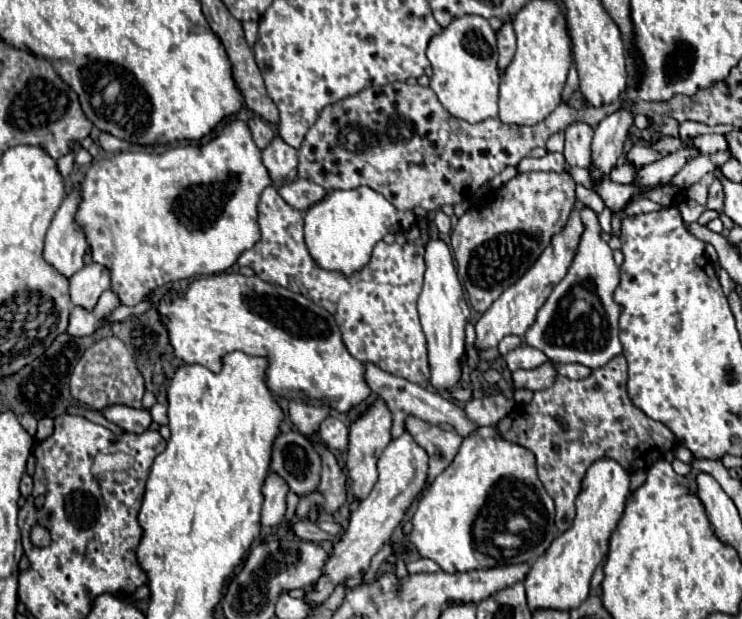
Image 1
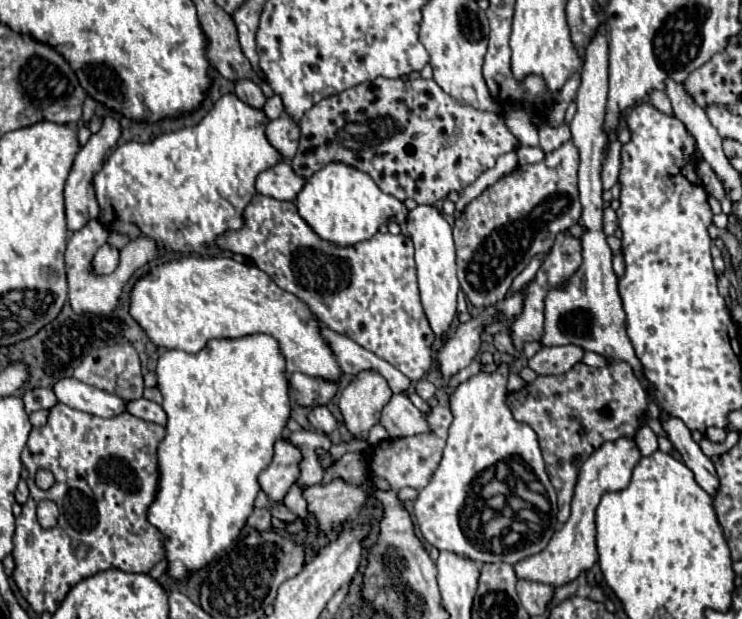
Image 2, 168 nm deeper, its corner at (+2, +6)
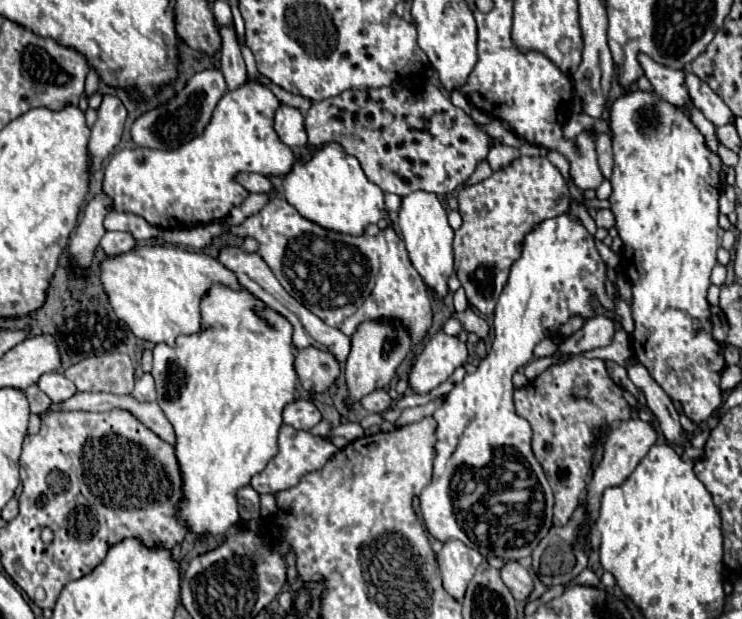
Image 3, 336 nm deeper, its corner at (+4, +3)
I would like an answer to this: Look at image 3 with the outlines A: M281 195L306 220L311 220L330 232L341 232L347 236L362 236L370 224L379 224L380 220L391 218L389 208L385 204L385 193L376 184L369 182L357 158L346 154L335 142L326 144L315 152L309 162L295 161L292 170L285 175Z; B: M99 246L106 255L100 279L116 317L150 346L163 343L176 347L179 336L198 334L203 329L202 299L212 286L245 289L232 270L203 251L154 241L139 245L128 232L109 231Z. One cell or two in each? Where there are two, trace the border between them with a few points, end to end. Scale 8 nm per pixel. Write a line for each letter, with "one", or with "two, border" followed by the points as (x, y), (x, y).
A: one
B: two, border (138, 244), (130, 251), (106, 257)

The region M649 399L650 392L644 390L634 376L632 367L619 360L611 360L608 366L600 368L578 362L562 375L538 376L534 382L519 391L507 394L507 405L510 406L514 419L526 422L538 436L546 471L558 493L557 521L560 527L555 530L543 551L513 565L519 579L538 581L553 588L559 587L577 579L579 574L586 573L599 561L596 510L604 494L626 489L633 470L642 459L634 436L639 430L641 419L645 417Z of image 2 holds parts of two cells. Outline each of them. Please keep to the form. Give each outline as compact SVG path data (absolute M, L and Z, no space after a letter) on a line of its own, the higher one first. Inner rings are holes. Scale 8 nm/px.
M611 360L608 366L600 368L589 367L582 362L576 363L570 371L562 375L538 376L538 378L515 393L507 394L507 405L512 410L514 419L530 425L534 429L544 458L545 468L551 483L558 493L558 525L563 525L571 515L571 501L577 485L577 478L582 464L593 451L598 450L603 443L616 441L620 437L632 437L639 430L639 424L645 417L650 399L650 392L642 387L634 376L632 367L625 361Z
M627 436L603 443L598 450L593 451L580 468L571 501L570 518L555 530L548 546L543 551L513 565L516 576L519 579L538 581L554 588L565 585L565 583L577 579L579 574L589 571L599 561L595 517L601 497L609 492L626 489L640 459L642 459L642 455L640 455L636 441Z

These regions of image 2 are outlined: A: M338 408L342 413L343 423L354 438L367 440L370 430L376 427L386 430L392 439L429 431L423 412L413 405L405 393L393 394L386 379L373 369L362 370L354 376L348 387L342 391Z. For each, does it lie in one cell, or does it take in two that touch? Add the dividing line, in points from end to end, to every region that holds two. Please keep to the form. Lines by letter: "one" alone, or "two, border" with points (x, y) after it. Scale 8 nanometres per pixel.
A: two, border (393, 394), (381, 408), (378, 426)

